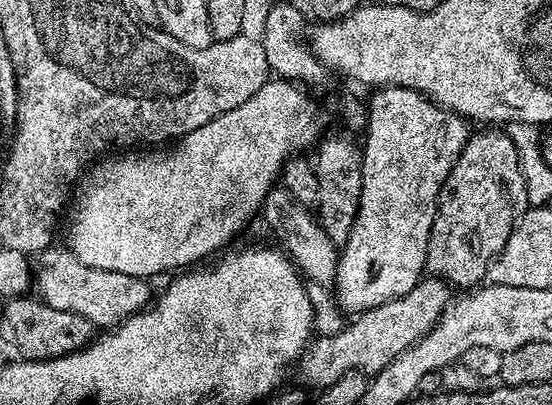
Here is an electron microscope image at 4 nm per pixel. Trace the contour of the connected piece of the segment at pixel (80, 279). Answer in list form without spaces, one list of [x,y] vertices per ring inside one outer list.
[[[66,247],[43,249],[36,257],[36,293],[42,302],[60,311],[84,315],[84,319],[102,331],[113,329],[151,304],[150,285],[151,282],[145,277],[88,267],[88,263],[80,263],[80,259],[76,259],[76,255]]]

